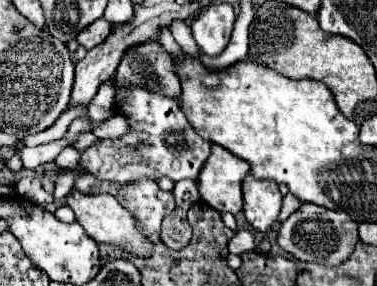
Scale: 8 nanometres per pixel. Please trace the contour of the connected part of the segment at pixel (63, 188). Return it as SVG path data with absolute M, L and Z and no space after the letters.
M60 175L56 181L56 189L54 189L54 201L62 201L74 187L76 177L74 175Z

